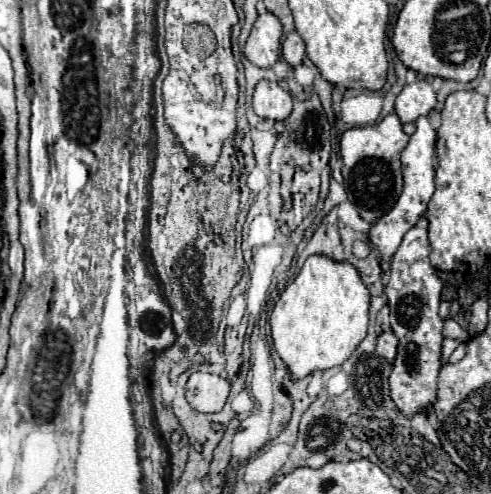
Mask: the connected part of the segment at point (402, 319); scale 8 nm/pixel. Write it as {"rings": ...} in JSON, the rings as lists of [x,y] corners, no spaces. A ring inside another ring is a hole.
{"rings":[[[423,214],[419,222],[405,234],[401,246],[397,248],[391,260],[391,272],[387,282],[387,298],[391,310],[391,328],[399,338],[397,358],[393,362],[393,372],[389,378],[391,398],[397,408],[411,416],[415,412],[425,412],[437,398],[437,376],[441,370],[439,354],[443,342],[443,320],[439,318],[439,302],[443,282],[437,276],[437,270],[429,264],[429,240],[427,240],[427,216]]]}

